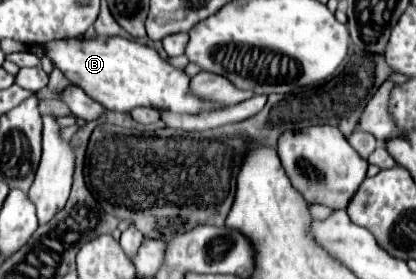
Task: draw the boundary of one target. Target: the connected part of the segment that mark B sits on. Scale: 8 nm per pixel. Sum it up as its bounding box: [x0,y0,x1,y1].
[43,36,215,114]

